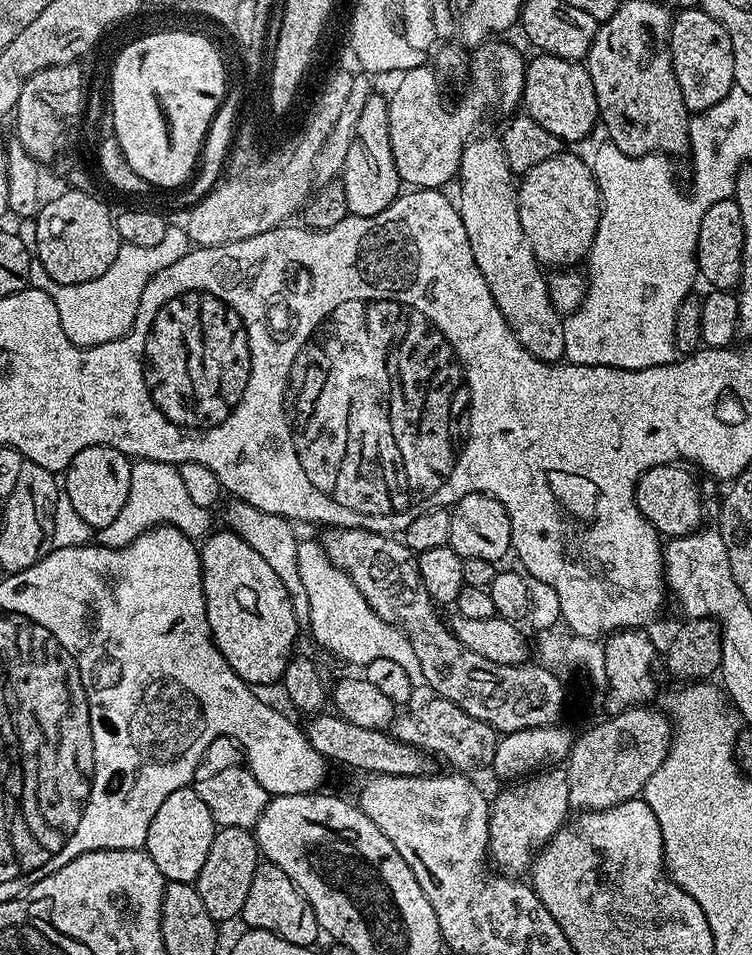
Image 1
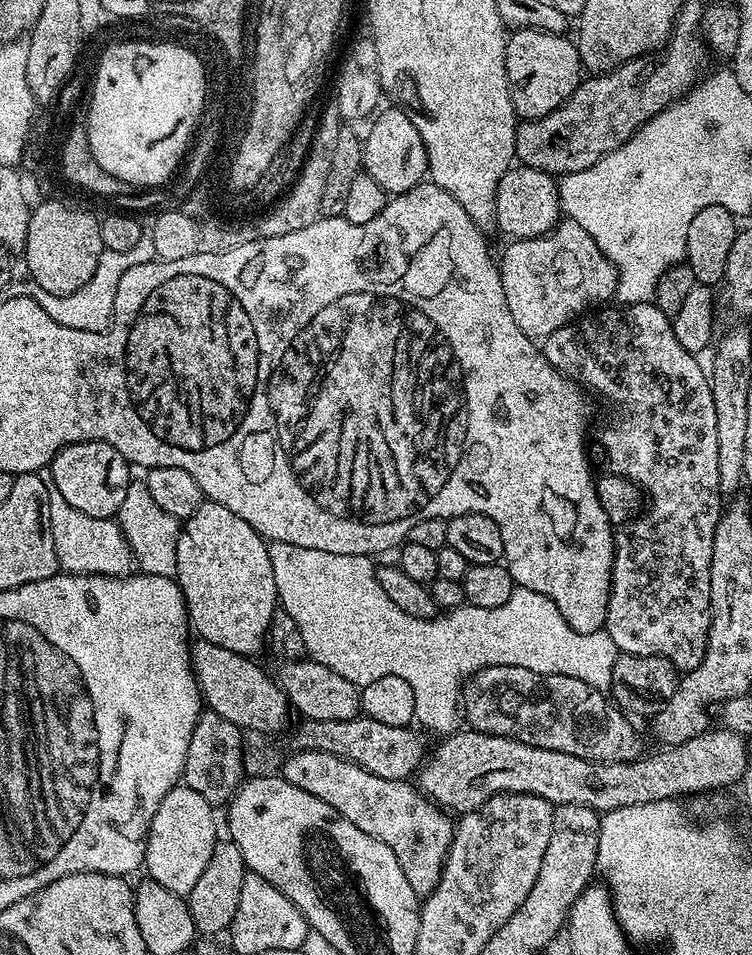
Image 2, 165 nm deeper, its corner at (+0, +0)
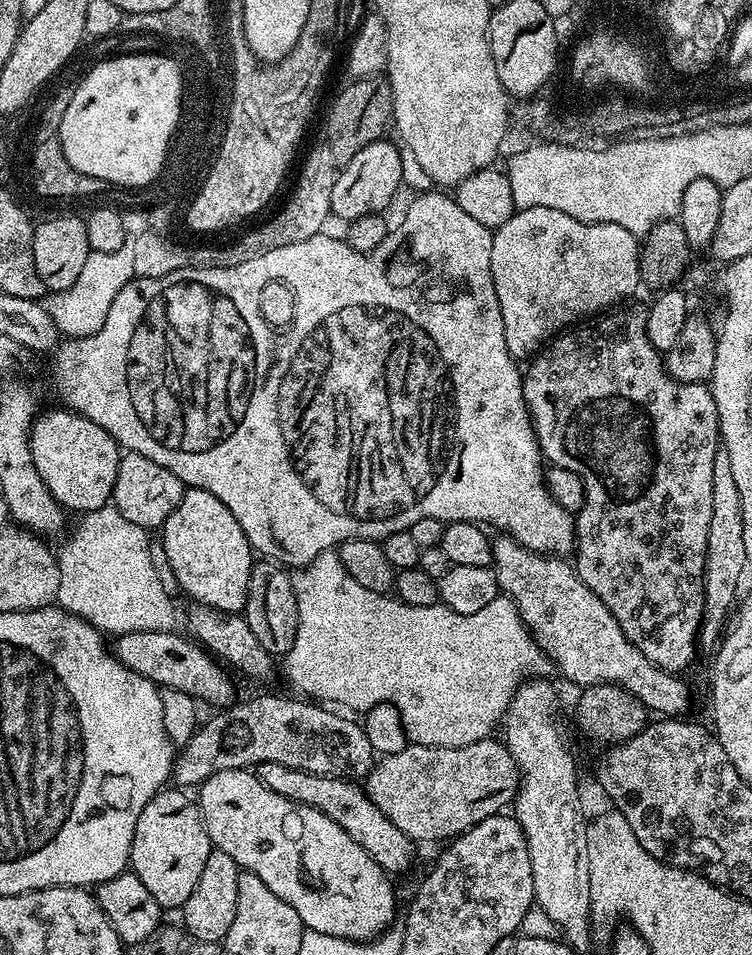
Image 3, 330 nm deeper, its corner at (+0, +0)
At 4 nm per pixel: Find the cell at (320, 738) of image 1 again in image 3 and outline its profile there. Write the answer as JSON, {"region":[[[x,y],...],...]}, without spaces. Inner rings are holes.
{"region":[[[179,631],[170,632],[125,632],[117,635],[114,655],[126,667],[139,676],[145,676],[151,684],[160,688],[182,690],[190,694],[201,705],[213,704],[213,709],[224,710],[233,703],[236,688],[232,685],[229,669],[217,660],[207,648],[201,648],[187,635],[179,636]]]}

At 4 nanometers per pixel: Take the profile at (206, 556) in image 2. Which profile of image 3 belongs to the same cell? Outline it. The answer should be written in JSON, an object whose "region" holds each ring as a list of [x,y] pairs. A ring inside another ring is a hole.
{"region":[[[188,488],[180,505],[166,518],[162,535],[170,570],[174,570],[180,592],[188,595],[189,601],[243,613],[254,553],[242,526],[238,526],[238,518],[214,494]]]}

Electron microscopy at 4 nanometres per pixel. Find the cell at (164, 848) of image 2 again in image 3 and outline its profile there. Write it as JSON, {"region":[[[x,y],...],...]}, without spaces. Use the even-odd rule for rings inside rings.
{"region":[[[168,786],[157,792],[150,802],[138,814],[138,826],[134,826],[134,842],[132,843],[132,859],[130,861],[130,871],[138,878],[142,878],[142,883],[150,894],[154,894],[154,902],[158,902],[161,909],[176,908],[183,909],[186,898],[190,898],[190,893],[194,891],[194,885],[198,883],[198,878],[202,875],[202,870],[206,867],[206,858],[212,852],[212,843],[204,829],[204,820],[200,817],[200,809],[197,801],[188,797],[187,791],[176,786]]]}

